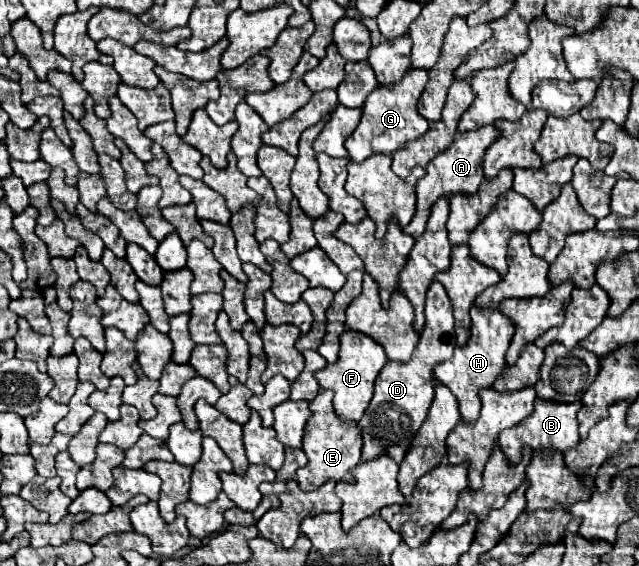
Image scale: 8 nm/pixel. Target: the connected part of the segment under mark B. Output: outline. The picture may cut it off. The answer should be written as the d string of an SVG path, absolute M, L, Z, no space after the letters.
M535 399L535 411L523 419L517 427L511 427L499 435L499 445L505 451L507 459L511 463L517 463L521 459L521 447L531 445L537 447L555 447L559 451L565 451L569 447L575 447L579 441L579 423L577 423L577 411L583 403L551 403L551 399Z

